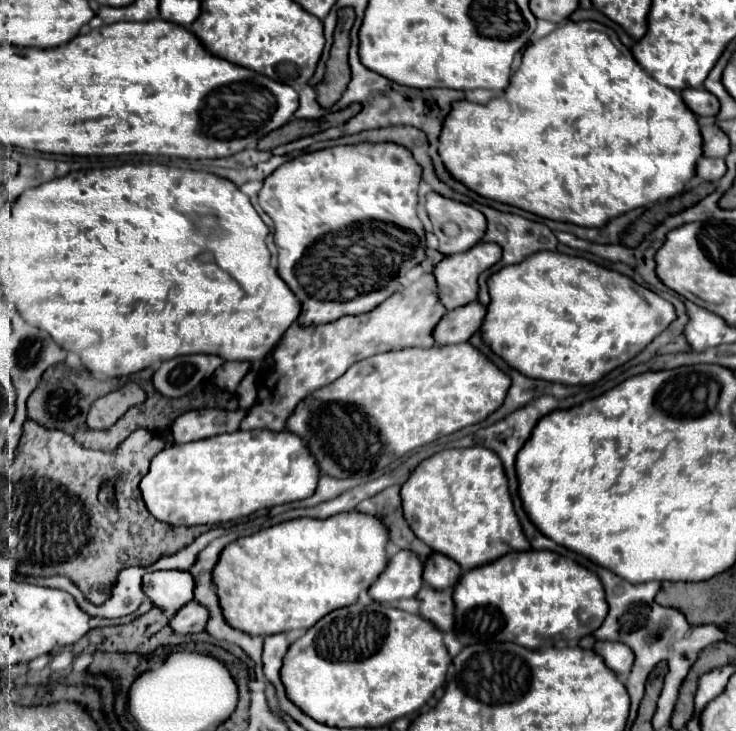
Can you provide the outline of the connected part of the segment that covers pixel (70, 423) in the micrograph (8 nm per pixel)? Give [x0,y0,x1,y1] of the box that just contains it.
[27,364,141,452]

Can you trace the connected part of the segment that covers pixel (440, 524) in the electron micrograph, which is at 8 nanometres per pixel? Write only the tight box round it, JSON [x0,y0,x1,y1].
[401,448,531,570]

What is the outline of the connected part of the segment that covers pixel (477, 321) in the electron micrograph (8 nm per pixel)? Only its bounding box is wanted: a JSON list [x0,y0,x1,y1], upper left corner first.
[435,302,487,344]

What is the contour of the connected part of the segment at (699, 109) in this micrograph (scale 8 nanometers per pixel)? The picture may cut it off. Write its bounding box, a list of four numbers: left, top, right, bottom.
[681,88,719,116]

